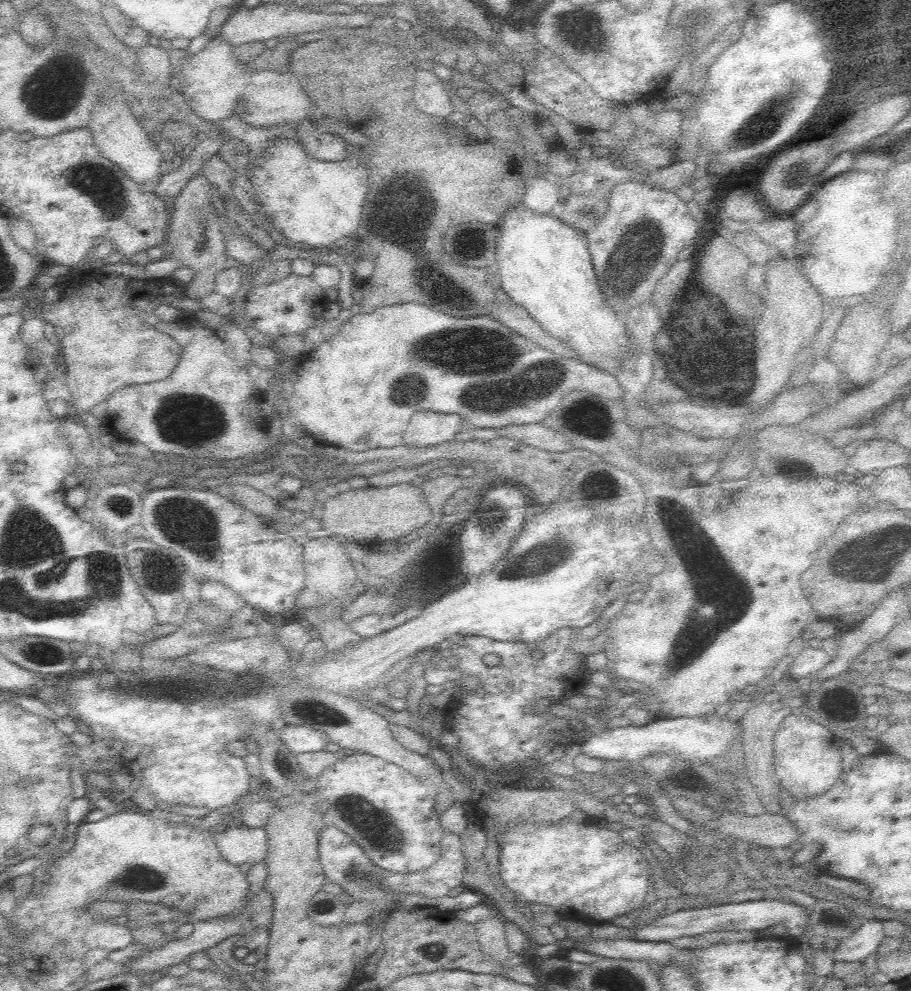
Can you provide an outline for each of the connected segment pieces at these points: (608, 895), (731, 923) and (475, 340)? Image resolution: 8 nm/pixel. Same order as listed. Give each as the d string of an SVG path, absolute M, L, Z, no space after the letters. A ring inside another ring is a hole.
M564 818L561 822L552 825L521 825L514 829L509 829L504 833L504 838L500 840L499 844L499 866L495 870L498 881L503 885L504 889L512 890L514 892L515 900L520 900L524 903L538 902L550 905L556 909L562 917L574 921L586 921L589 923L604 923L609 922L615 916L628 914L631 910L642 908L644 906L644 896L648 893L648 880L650 880L650 864L642 858L640 850L636 850L632 844L626 844L620 840L620 834L608 828L600 828L594 824L576 824L571 822L569 818Z
M769 898L743 901L724 902L720 905L702 904L702 908L687 908L665 916L659 916L648 923L640 921L640 925L631 928L634 939L646 942L674 942L682 936L702 936L702 934L718 934L721 930L734 931L761 931L769 926L782 923L788 927L790 936L799 937L808 922L808 916L800 904L784 902L783 900L770 900Z
M394 304L394 306L382 306L376 308L372 314L358 314L362 316L362 326L356 328L356 332L348 334L348 332L340 332L340 340L344 342L320 342L316 345L310 345L305 354L312 352L306 356L304 362L296 362L294 364L297 373L297 380L287 382L288 392L292 394L294 400L290 400L290 412L292 416L302 424L302 428L310 434L315 440L318 440L319 445L332 444L332 446L340 446L342 452L344 448L348 448L348 454L353 451L364 452L370 448L392 448L392 446L400 446L402 444L402 434L409 423L410 417L414 412L420 409L429 411L438 411L445 413L456 413L464 420L465 427L469 429L475 428L494 428L501 429L508 424L532 424L534 422L542 422L558 404L560 400L568 394L568 392L590 392L596 396L604 396L604 398L620 398L622 396L622 388L616 382L616 374L608 372L608 370L598 370L586 362L574 360L574 358L564 358L564 356L556 356L544 348L538 348L534 342L522 338L513 330L506 328L500 322L488 318L488 316L476 316L476 318L456 318L456 316L448 316L442 314L438 310L432 310L424 304ZM364 336L372 336L370 342L360 342Z

